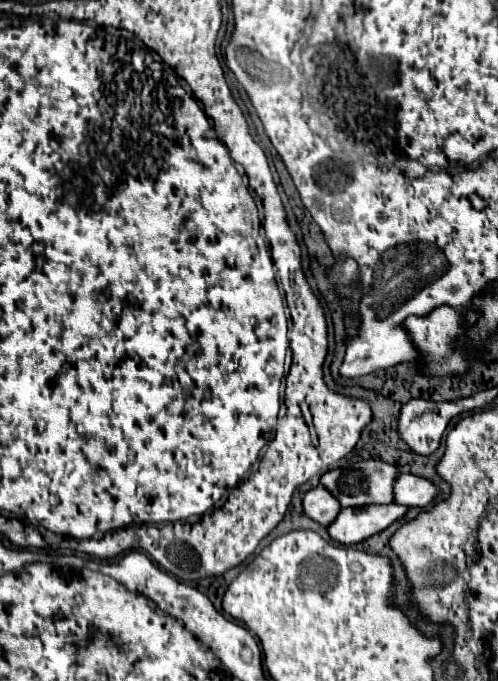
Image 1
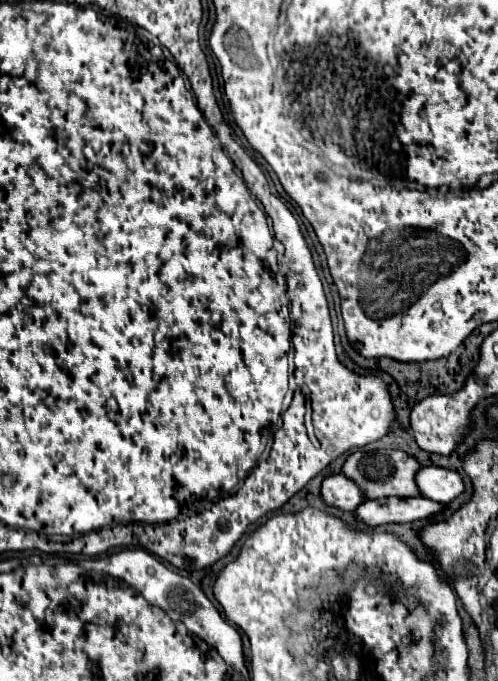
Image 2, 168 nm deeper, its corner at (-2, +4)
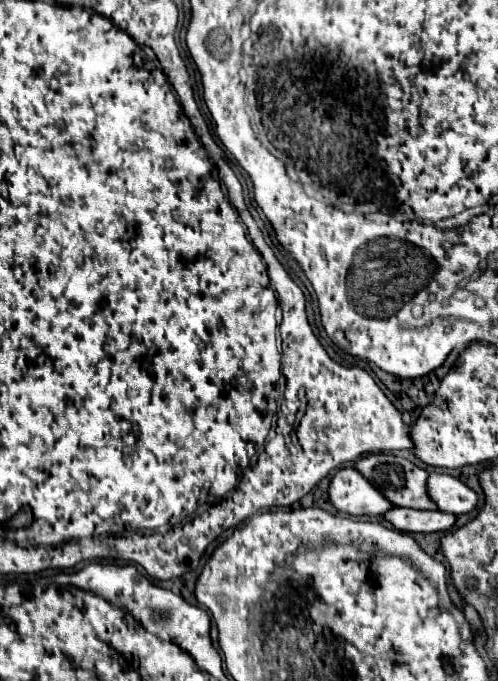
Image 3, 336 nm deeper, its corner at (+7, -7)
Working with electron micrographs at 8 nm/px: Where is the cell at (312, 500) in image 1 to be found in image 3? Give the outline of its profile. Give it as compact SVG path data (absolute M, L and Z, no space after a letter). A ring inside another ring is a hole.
M355 466L337 470L329 486L333 506L349 516L381 516L395 508Z

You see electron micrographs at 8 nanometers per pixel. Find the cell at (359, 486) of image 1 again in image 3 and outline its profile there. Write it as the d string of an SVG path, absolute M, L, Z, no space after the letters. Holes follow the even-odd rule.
M369 454L355 462L355 468L379 490L387 500L391 500L395 506L403 508L419 508L419 510L435 510L437 504L427 496L427 476L429 472L415 466L407 458L387 454Z

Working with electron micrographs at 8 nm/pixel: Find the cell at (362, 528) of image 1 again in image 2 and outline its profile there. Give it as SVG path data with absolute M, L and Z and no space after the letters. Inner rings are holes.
M384 497L384 499L374 499L374 501L364 501L356 507L354 517L368 525L368 527L378 527L386 523L406 523L406 521L416 521L430 517L432 513L440 511L444 505L436 501L428 501L426 497Z

